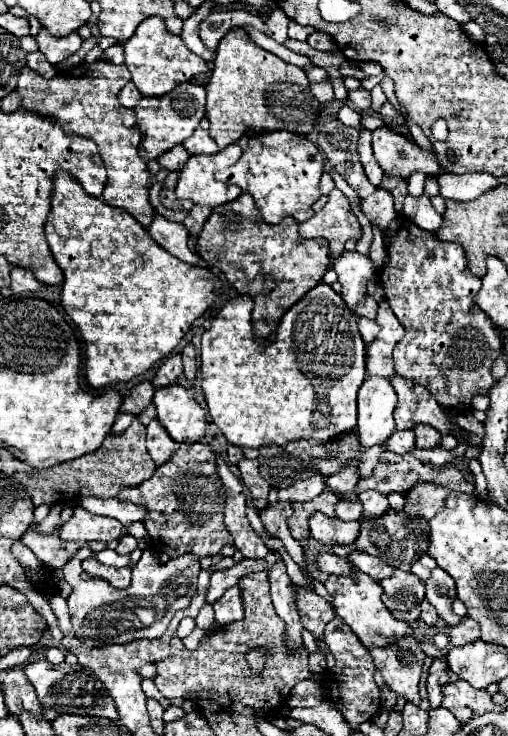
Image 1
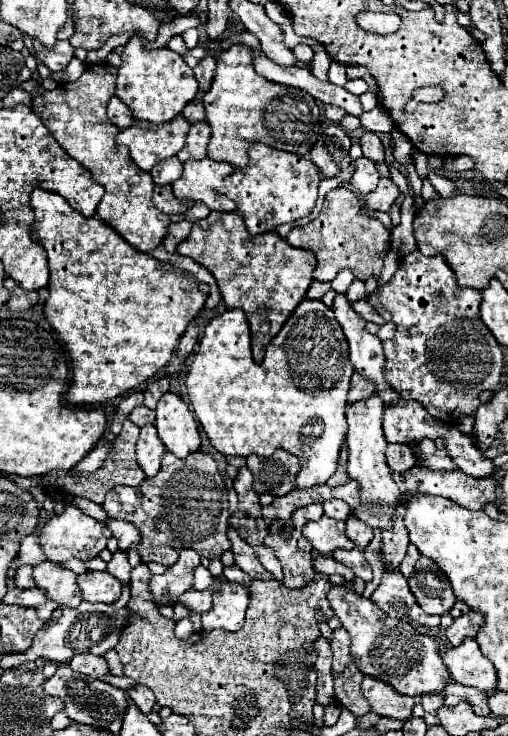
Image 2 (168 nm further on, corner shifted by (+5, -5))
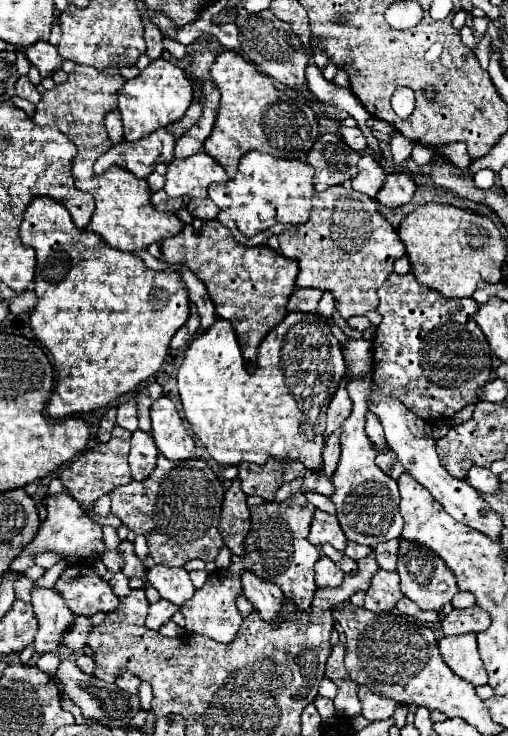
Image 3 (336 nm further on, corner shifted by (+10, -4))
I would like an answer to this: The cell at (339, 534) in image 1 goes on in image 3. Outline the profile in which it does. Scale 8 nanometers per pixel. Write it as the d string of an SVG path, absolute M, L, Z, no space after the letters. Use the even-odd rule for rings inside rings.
M322 510L314 512L308 540L316 546L332 544L336 550L346 548L346 536L342 534L342 528L338 526L338 518L332 516L332 514L326 514Z

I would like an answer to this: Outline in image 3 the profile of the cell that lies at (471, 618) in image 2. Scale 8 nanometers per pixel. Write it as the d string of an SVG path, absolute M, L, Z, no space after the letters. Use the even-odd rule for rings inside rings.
M470 606L466 610L452 610L444 620L442 620L442 632L446 636L452 634L468 634L468 632L482 632L490 626L490 616L478 608Z

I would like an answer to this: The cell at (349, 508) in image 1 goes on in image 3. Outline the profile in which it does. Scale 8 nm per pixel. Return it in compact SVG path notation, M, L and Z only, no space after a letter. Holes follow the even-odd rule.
M306 492L306 498L308 498L308 502L314 504L318 510L324 510L324 512L328 512L328 514L334 514L334 512L336 512L336 510L334 510L334 504L330 502L328 496L320 496L320 494L314 494L314 492Z

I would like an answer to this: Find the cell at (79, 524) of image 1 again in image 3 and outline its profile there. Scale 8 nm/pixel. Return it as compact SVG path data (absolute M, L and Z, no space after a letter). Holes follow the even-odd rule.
M54 494L46 498L48 516L42 522L38 534L34 536L34 542L26 546L24 554L38 554L38 552L54 552L60 558L98 558L105 551L102 528L80 508L80 504L68 496L68 494Z

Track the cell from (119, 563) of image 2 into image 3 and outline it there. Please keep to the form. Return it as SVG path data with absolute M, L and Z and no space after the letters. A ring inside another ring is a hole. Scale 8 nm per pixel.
M114 572L114 574L112 574L112 578L110 578L110 586L112 586L112 590L114 590L114 594L116 594L118 598L130 594L128 578L126 578L122 572Z

